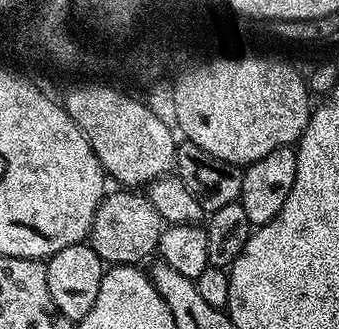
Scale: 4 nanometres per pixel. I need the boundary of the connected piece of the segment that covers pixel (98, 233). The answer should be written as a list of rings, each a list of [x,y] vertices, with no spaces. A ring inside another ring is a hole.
[[[138,191],[118,192],[122,193],[107,192],[103,196],[90,228],[88,243],[107,266],[138,265],[145,257],[155,256],[164,222],[146,195]]]

